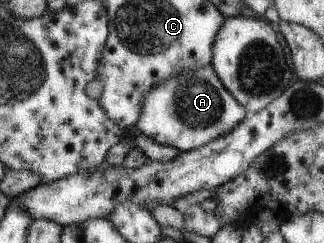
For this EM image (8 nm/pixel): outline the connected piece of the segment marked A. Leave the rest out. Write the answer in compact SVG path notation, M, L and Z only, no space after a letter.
M211 64L193 67L189 71L183 69L177 75L171 75L147 91L139 103L139 117L132 125L133 129L159 145L180 152L197 149L217 137L227 135L247 114L223 87Z

